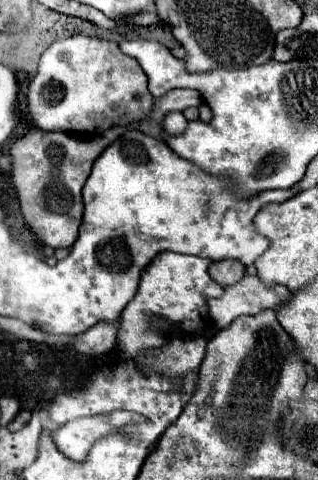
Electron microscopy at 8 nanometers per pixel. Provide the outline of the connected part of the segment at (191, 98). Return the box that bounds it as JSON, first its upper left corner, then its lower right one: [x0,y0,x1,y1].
[151,89,203,121]

